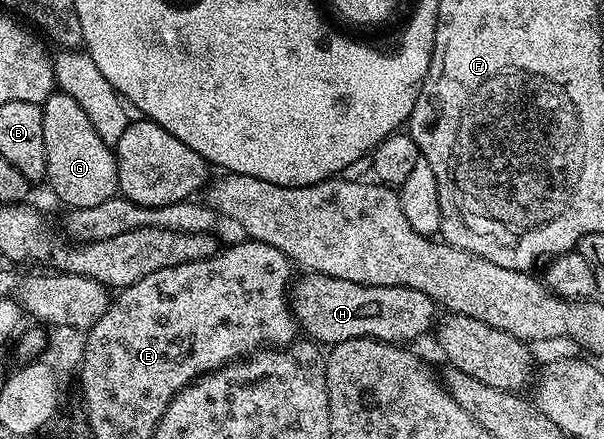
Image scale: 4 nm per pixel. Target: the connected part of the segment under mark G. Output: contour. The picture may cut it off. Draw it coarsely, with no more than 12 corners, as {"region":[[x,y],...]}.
{"region":[[55,90],[41,104],[45,182],[67,208],[118,190],[115,152]]}

